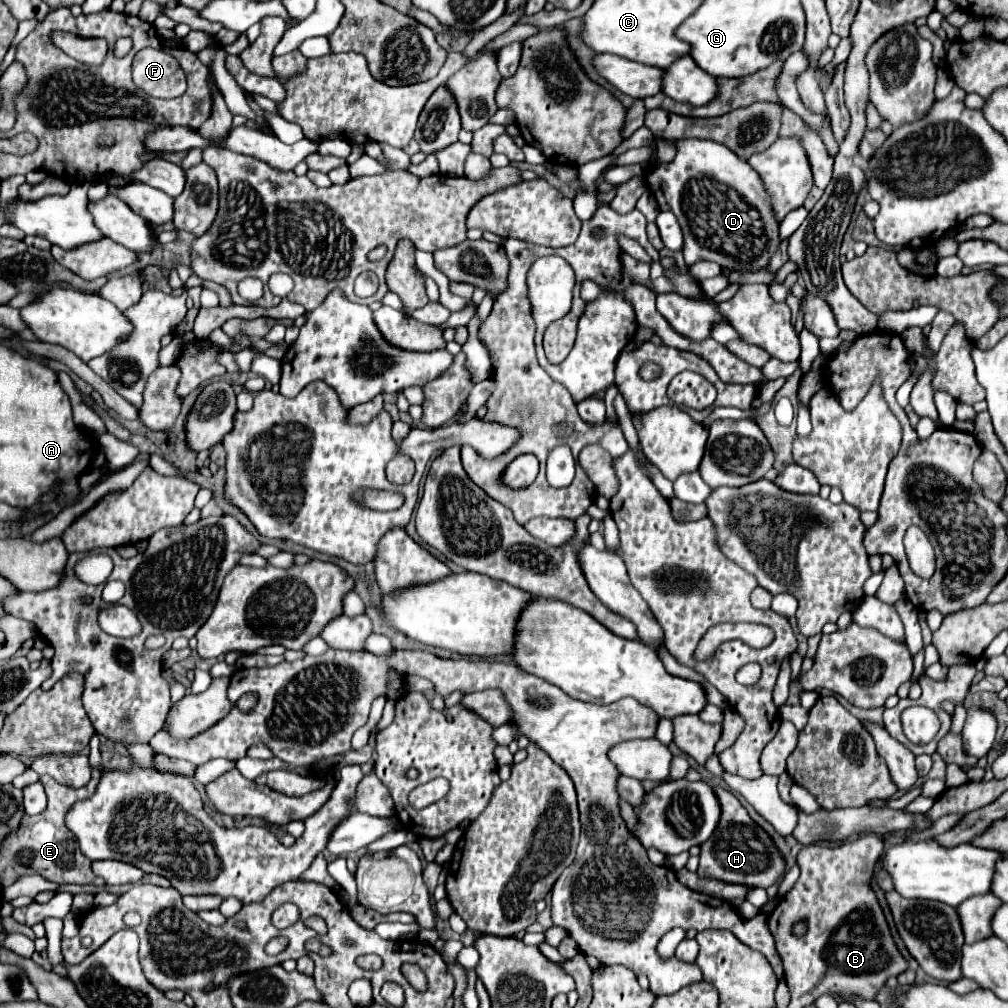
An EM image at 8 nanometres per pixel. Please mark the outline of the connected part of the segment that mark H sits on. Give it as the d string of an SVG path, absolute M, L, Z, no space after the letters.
M712 787L712 789L714 789L714 795L718 797L722 813L720 813L718 827L714 829L710 839L702 843L698 877L746 885L746 887L764 887L764 889L770 887L782 877L786 869L786 863L780 851L774 847L768 833L752 823L746 809L736 799L736 795L732 795L728 789L722 789L722 787Z

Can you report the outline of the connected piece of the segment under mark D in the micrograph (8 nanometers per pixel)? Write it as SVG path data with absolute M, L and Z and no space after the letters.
M678 139L670 141L676 147L676 157L670 163L656 163L646 175L648 189L656 195L658 207L662 211L670 209L684 233L684 259L686 263L696 261L716 261L720 267L736 267L738 271L762 269L770 257L776 253L778 223L770 217L770 205L766 205L766 193L762 193L762 181L748 161L734 155L726 145L714 143L710 139Z

